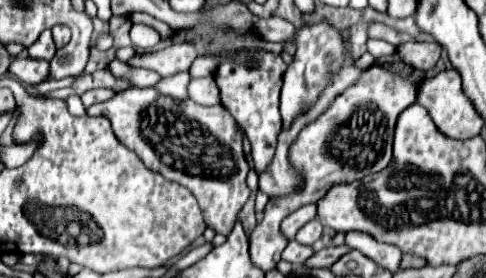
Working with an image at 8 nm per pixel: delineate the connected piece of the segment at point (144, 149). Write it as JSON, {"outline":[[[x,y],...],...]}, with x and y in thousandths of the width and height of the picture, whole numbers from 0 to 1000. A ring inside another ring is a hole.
{"outline":[[[259,320],[230,349],[226,363],[198,371],[177,392],[177,414],[185,421],[222,421],[235,464],[235,486],[255,514],[263,536],[272,536],[305,608],[329,622],[346,651],[362,651],[379,665],[412,730],[420,795],[428,817],[444,824],[444,838],[469,845],[481,817],[490,759],[502,745],[502,730],[514,709],[514,680],[506,665],[506,629],[514,615],[502,543],[498,543],[498,478],[490,464],[486,428],[469,392],[457,378],[440,385],[416,385],[399,363],[366,363],[333,342],[321,320]]]}

